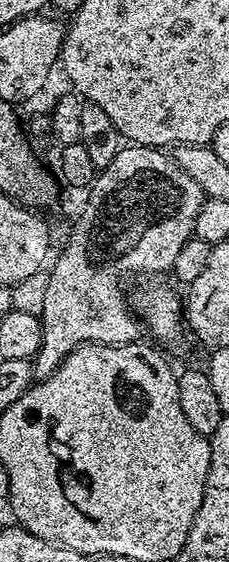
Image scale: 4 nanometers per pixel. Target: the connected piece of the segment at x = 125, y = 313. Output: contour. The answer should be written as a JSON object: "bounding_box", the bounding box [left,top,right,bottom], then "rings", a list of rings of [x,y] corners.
{"bounding_box":[33,146,206,378],"rings":[[[121,146],[116,149],[117,152],[109,160],[109,165],[102,167],[98,171],[96,180],[93,181],[88,189],[89,197],[85,200],[85,209],[81,212],[81,217],[73,224],[73,229],[69,232],[69,241],[65,244],[65,249],[56,256],[52,261],[51,267],[48,269],[49,281],[45,284],[45,297],[41,300],[41,308],[39,307],[39,315],[41,318],[41,329],[43,330],[43,342],[41,349],[37,355],[33,357],[33,374],[34,377],[44,378],[50,376],[53,371],[59,367],[67,358],[67,354],[71,354],[81,344],[131,344],[138,339],[137,336],[143,332],[142,325],[139,323],[138,317],[131,311],[131,304],[125,301],[125,279],[128,276],[137,276],[140,272],[166,272],[172,273],[175,266],[175,258],[179,254],[179,250],[183,250],[183,246],[188,240],[194,239],[195,229],[197,227],[197,215],[199,210],[206,202],[206,196],[203,190],[199,190],[199,185],[185,173],[179,170],[179,166],[174,162],[172,155],[168,151],[159,148],[150,148],[148,146]]]}

